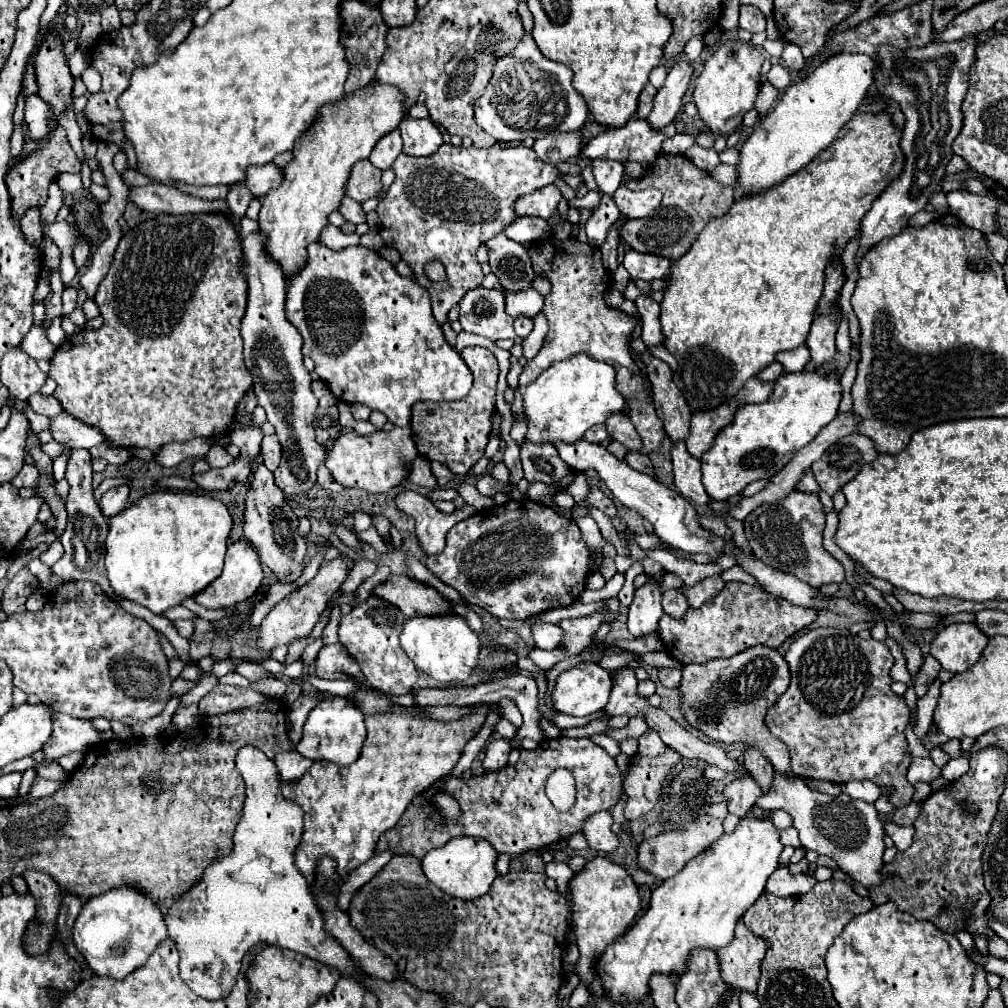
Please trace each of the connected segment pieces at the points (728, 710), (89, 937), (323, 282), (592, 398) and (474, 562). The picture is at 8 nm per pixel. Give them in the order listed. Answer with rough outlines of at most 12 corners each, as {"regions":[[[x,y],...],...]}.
{"regions":[[[752,647],[686,665],[684,719],[756,745],[796,781],[766,711],[788,689],[784,657]],[[130,887],[86,901],[76,949],[142,967],[164,937],[158,905]],[[308,245],[286,317],[338,401],[398,427],[468,365],[428,291]],[[580,353],[518,385],[526,441],[580,441],[624,409],[616,371]],[[530,499],[476,511],[428,569],[522,621],[576,603],[588,545]]]}

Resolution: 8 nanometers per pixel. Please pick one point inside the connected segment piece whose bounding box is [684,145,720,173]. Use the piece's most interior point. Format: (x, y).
(707, 159)

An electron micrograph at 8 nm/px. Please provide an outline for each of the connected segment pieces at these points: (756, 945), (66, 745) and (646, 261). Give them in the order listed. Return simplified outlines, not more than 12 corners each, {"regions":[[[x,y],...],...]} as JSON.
{"regions":[[[742,919],[716,951],[728,987],[756,993],[766,943]],[[56,713],[44,757],[86,753],[102,741],[90,719]],[[626,251],[622,263],[632,279],[664,279],[670,259]]]}

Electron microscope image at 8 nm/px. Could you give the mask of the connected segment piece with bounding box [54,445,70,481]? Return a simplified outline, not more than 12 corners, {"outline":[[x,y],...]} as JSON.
{"outline":[[64,445],[64,453],[54,459],[54,477],[64,477],[70,447]]}

